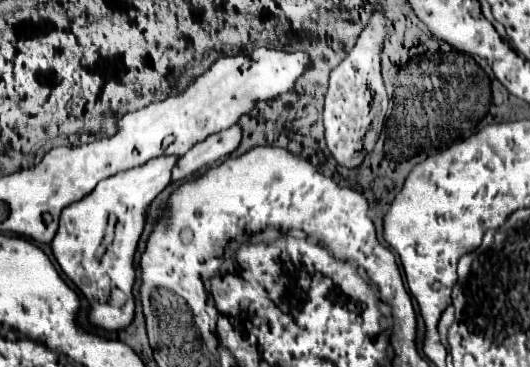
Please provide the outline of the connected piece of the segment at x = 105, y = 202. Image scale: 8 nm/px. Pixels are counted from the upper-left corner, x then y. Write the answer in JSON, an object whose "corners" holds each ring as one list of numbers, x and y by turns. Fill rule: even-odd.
{"corners":[[158,156,154,160,148,160,144,166,130,168,124,172,118,172,102,182,84,196,80,202,74,202,62,210,60,216,60,228,52,240,54,256,60,264,60,268,66,272,66,276,78,286,78,290,88,298,90,302,90,322,104,328,104,330,122,330,126,328,134,318,134,298,132,298,132,286,134,286,134,252,136,244,140,240,140,234,144,230,142,210,170,184,172,180,172,168,178,162,180,156],[110,218,116,220,114,224,114,238,110,244,104,246,104,238,108,232]]}

